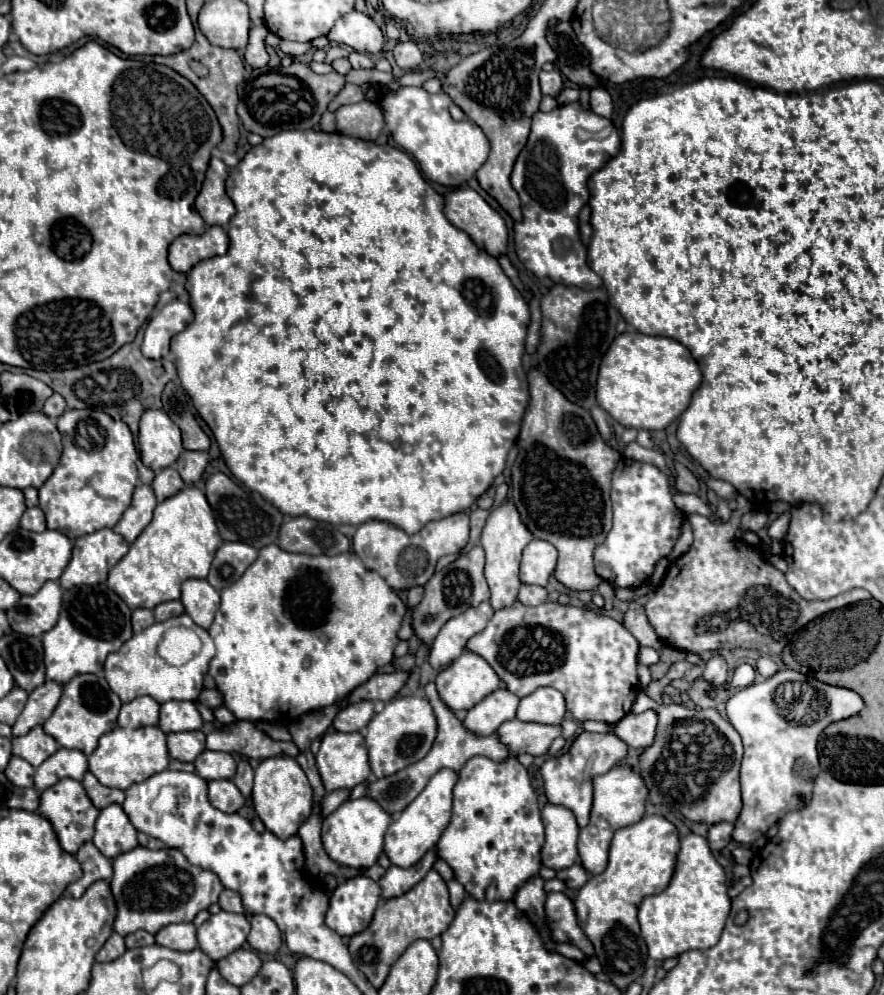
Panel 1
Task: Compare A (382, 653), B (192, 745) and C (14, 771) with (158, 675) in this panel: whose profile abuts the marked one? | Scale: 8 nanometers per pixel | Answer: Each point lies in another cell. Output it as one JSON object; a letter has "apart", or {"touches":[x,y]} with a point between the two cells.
{"A":{"touches":[214,650]},"B":"apart","C":"apart"}

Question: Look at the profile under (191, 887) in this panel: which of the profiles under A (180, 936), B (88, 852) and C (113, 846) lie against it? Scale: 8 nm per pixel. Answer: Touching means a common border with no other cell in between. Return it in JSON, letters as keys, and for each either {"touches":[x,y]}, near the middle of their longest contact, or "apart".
{"A":{"touches":[172,923]},"B":{"touches":[112,869]},"C":{"touches":[125,851]}}

